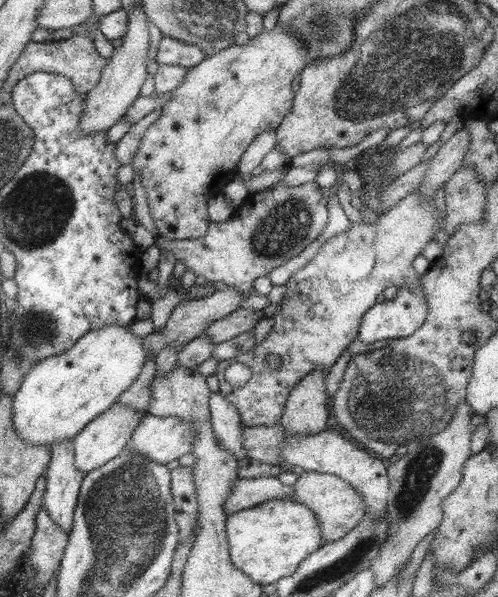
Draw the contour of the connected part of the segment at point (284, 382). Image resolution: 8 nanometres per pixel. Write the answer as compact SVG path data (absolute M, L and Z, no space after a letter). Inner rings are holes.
M414 190L399 199L399 202L391 206L390 210L383 211L375 224L350 222L345 232L339 232L327 238L315 252L315 256L305 266L293 273L284 284L285 294L278 302L281 309L272 316L274 323L265 338L254 343L248 352L218 362L213 374L218 380L218 393L237 409L243 427L271 426L279 422L287 395L295 383L311 372L329 371L329 368L347 349L347 345L356 335L363 344L369 344L387 338L405 338L423 324L427 316L426 296L422 290L420 276L413 269L412 262L435 238L436 209L433 198L421 196L419 190ZM390 285L399 290L395 298L376 304L377 296L381 295L383 290ZM269 354L275 354L280 360L280 366L277 369L269 369L266 366L265 358ZM231 362L241 362L251 370L251 376L243 386L231 388L229 384L221 384L221 372Z

